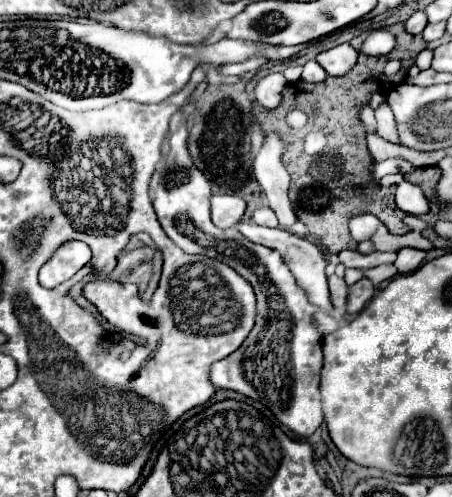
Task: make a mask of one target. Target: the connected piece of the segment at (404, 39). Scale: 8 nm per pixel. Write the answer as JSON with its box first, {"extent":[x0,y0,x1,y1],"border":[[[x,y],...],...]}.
{"extent":[390,24,428,68],"border":[[[394,24],[390,26],[390,32],[396,36],[398,46],[394,48],[396,58],[402,62],[402,68],[410,68],[414,64],[414,56],[420,54],[428,44],[424,42],[422,34],[408,34],[404,30],[404,24]]]}

